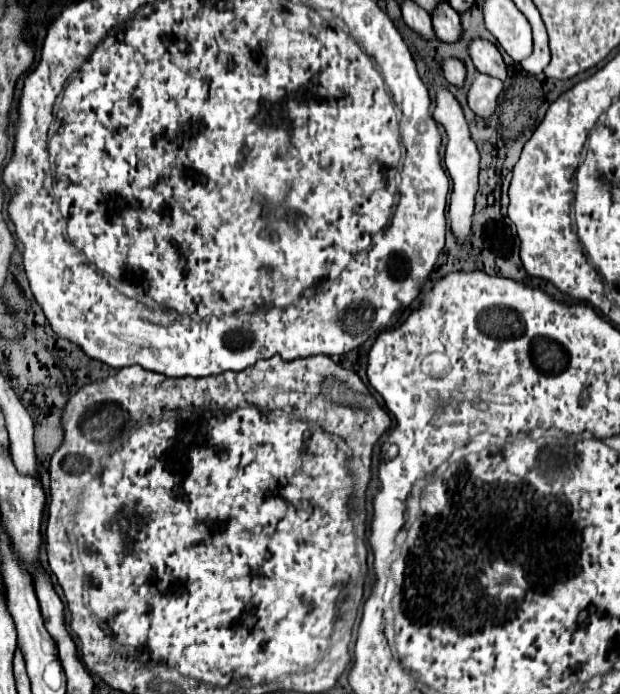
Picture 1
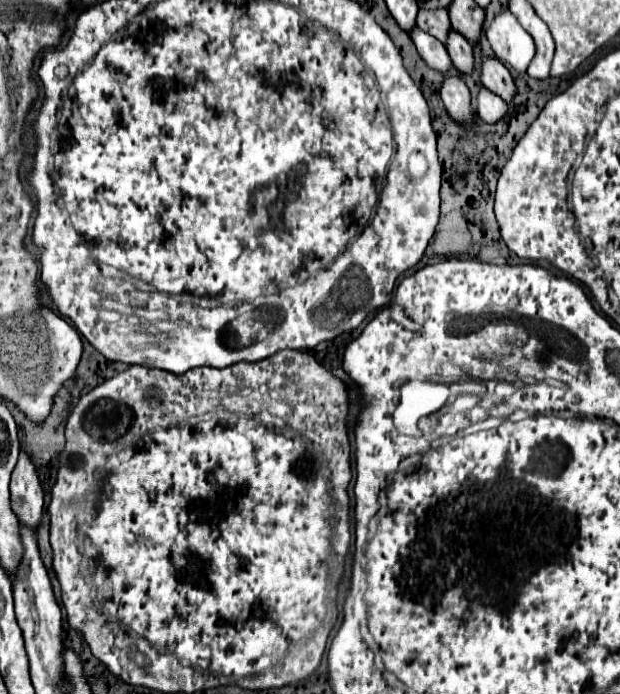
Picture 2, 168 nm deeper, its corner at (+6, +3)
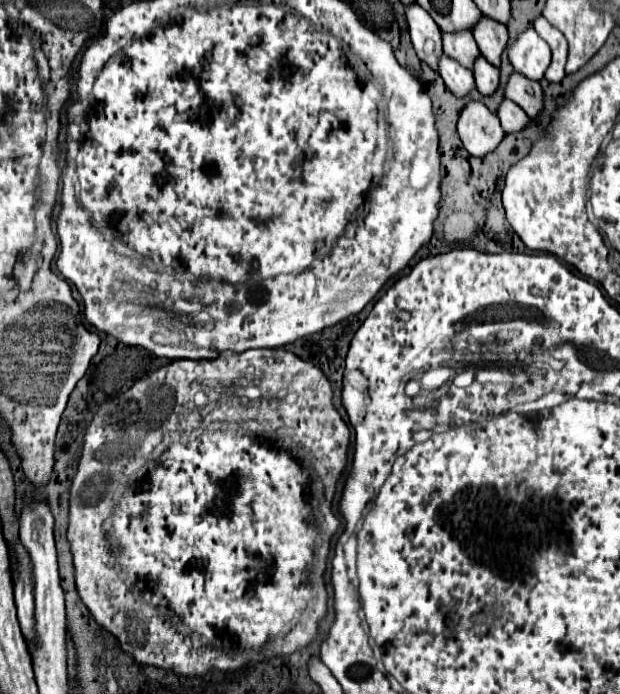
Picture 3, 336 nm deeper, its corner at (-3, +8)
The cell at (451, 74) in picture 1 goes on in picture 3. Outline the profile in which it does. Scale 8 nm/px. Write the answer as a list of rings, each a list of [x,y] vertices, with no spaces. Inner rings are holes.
[[[470,100],[460,112],[458,134],[472,156],[486,156],[502,142],[506,132],[496,114],[492,114],[480,100]]]

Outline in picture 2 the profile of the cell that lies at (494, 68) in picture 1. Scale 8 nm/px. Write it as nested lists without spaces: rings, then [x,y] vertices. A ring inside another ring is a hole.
[[[483,59],[481,83],[507,103],[511,103],[513,97],[517,95],[517,87],[513,83],[509,69],[505,69],[505,65],[497,59]]]

